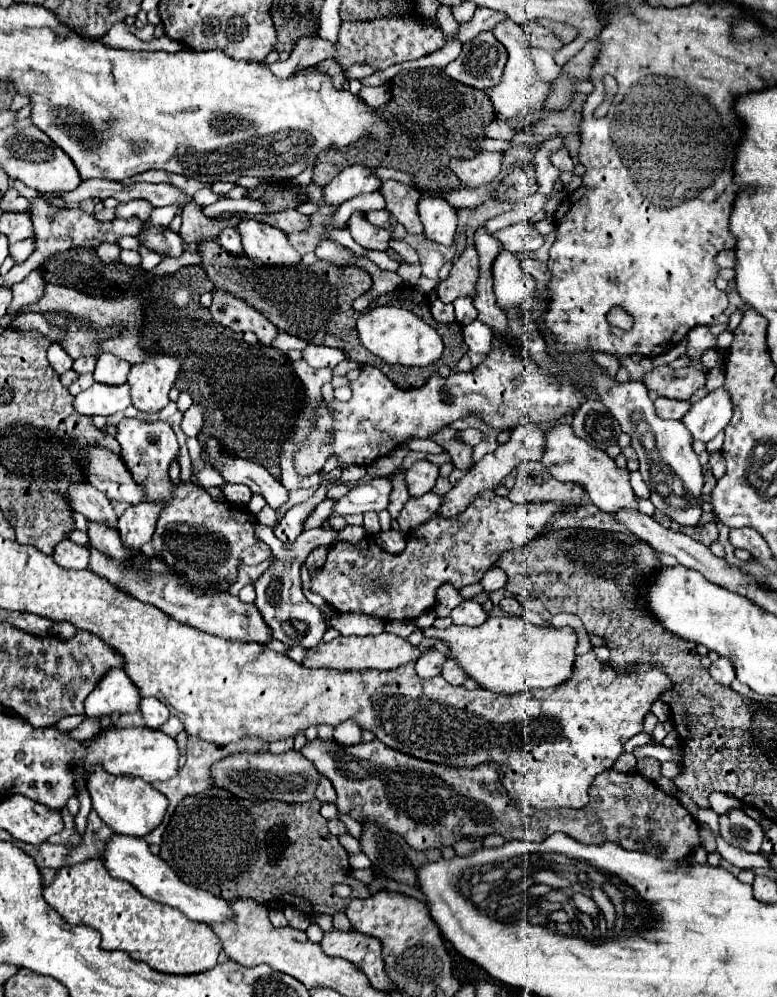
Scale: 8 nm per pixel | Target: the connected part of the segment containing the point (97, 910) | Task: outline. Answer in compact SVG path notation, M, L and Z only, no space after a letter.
M101 858L61 868L53 884L45 888L43 898L69 924L87 924L99 930L103 938L101 948L125 950L131 958L143 960L159 972L193 974L205 972L217 964L221 944L211 926L191 922L179 910L145 898L133 884L111 878Z

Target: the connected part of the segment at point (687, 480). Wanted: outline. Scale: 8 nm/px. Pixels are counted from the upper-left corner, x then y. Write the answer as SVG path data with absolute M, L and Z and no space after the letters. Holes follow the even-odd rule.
M595 362L587 364L585 370L589 374L589 386L597 392L597 398L603 402L605 408L609 408L609 412L613 412L613 416L621 424L621 430L631 436L631 446L637 452L641 464L639 472L643 476L643 482L649 484L649 498L655 504L655 508L683 526L697 526L701 516L699 496L703 486L703 474L699 458L691 448L691 432L683 426L681 420L661 420L657 416L643 382L619 382ZM595 368L599 368L599 376L595 376Z

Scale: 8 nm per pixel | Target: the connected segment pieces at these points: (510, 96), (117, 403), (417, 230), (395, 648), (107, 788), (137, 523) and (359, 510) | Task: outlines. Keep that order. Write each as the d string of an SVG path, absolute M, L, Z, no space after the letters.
M505 20L503 24L499 24L499 28L493 30L493 34L509 52L509 60L507 60L501 82L497 86L485 90L495 104L497 118L509 122L509 120L517 120L519 114L523 114L523 112L539 112L539 104L543 104L543 96L547 96L547 88L551 88L551 84L543 82L539 78L537 66L531 58L531 44L529 44L525 30L519 24L515 24L513 20Z
M95 382L91 388L77 394L73 404L79 414L111 416L111 414L123 412L127 406L131 406L131 388L127 382L119 384L119 386Z
M385 180L379 188L379 192L385 198L385 208L397 218L397 222L401 222L411 234L421 234L421 222L417 216L417 202L421 198L421 194L403 182L395 182L395 180Z
M381 632L377 636L349 636L349 638L339 636L327 644L323 642L323 644L317 644L315 648L311 648L303 664L309 668L337 668L337 670L367 670L367 668L395 670L401 664L419 660L419 656L423 656L429 650L431 648L419 650L417 646L409 644L405 638L389 634L389 632Z
M95 764L95 770L87 774L87 790L93 800L93 810L99 818L115 832L125 836L145 836L157 828L167 812L167 798L147 784L145 780L133 776L111 776L103 766Z
M151 502L129 506L117 524L123 544L139 550L145 542L149 542L155 532L155 520L159 520L161 510L163 504L151 504Z
M371 478L367 482L357 482L349 494L339 498L331 514L365 514L369 510L387 510L393 486L389 478Z

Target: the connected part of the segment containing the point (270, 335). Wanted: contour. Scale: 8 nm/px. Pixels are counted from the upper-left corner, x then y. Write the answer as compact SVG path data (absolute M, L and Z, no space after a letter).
M213 290L213 304L209 310L219 324L235 332L255 332L261 344L273 346L273 340L279 334L275 324L271 324L263 314L251 308L245 300L235 298L223 290Z

